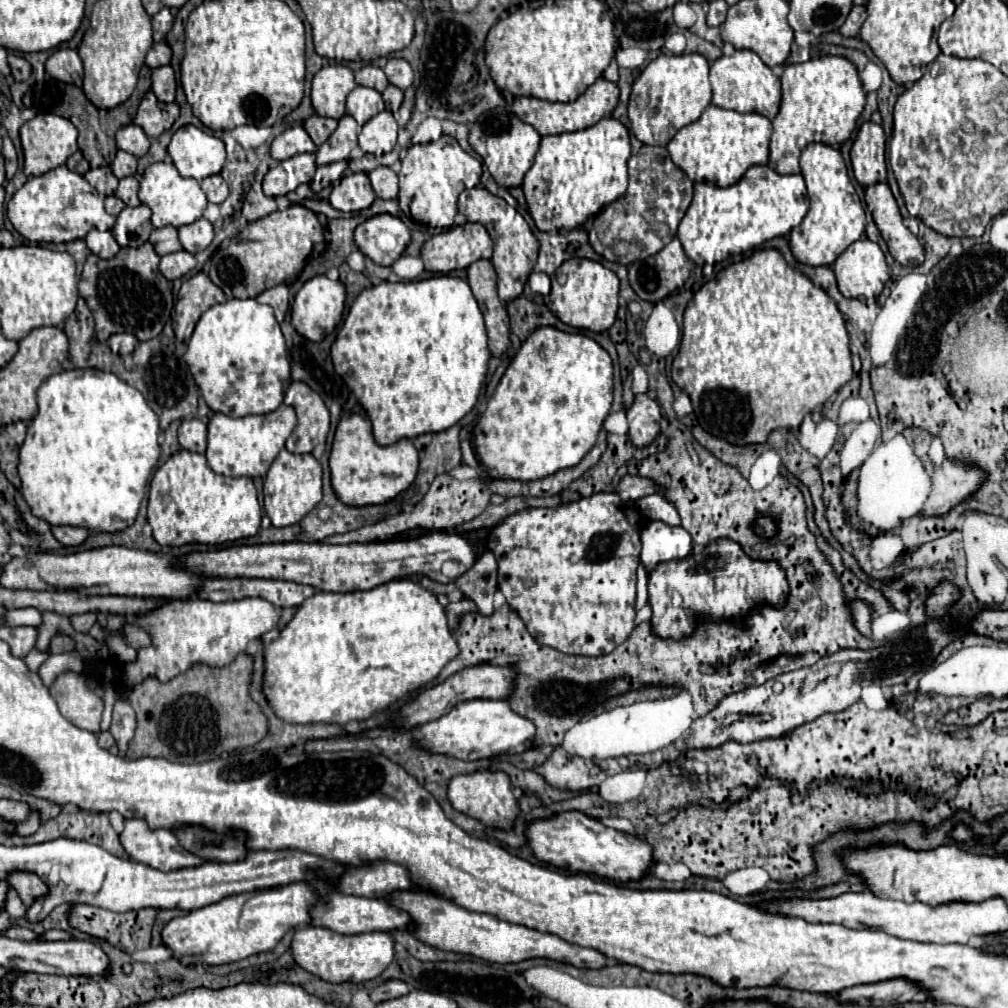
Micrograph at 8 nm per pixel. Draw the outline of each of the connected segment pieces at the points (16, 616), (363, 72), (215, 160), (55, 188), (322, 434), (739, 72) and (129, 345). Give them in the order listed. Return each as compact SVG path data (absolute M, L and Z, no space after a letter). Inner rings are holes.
M12 609L8 611L8 619L4 619L2 625L10 625L10 627L18 627L18 625L32 625L38 627L40 625L40 611L38 609Z
M366 65L366 67L358 69L354 75L356 75L356 83L358 85L372 87L376 91L384 91L388 87L388 79L386 79L386 75L384 75L384 71L380 67Z
M184 125L172 135L168 153L178 173L196 181L220 173L226 161L224 143L194 125Z
M60 165L38 177L28 177L28 181L8 203L8 219L22 237L38 243L68 243L84 239L90 229L108 231L116 221L104 211L104 203L96 195L96 189L66 165Z
M292 381L284 403L292 405L298 415L298 425L286 441L288 451L310 453L318 443L326 441L330 429L330 413L316 391L312 391L302 381Z
M742 49L729 56L722 53L720 59L716 59L710 67L710 81L714 93L712 103L722 109L732 109L738 113L760 113L770 121L780 109L780 79L754 51Z
M118 333L118 335L112 335L108 339L108 345L112 349L114 355L120 355L120 357L126 357L134 351L134 347L138 345L138 339L130 333Z

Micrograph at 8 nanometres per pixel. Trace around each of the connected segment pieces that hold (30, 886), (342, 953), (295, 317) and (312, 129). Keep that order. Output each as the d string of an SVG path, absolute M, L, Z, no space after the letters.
M14 871L12 875L8 875L8 883L18 891L24 905L32 905L36 899L42 899L44 895L48 895L46 883L34 873Z
M326 927L296 929L292 939L292 953L296 963L328 983L362 983L378 977L394 959L394 939L386 931L372 931L362 935L340 935Z
M316 275L310 281L302 285L302 289L296 293L292 303L292 325L300 335L304 335L310 341L322 341L326 333L332 333L344 315L344 303L346 303L346 287L344 283L332 281L326 275Z
M312 115L310 119L304 121L304 129L308 131L308 135L312 137L312 141L316 145L322 145L336 129L338 121L330 119L330 117L320 117L320 115Z

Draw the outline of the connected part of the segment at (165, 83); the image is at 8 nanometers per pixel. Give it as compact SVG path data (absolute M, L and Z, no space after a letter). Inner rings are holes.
M170 65L152 69L152 91L164 103L174 103L176 97L176 77Z

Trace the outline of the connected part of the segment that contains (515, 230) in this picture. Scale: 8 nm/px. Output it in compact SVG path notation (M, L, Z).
M476 185L474 189L462 191L460 199L458 199L458 209L468 221L482 223L494 241L492 265L498 273L498 295L500 295L500 299L512 301L512 299L520 297L522 289L528 281L528 275L536 263L536 255L538 255L538 239L534 237L526 219L514 207L510 207L504 199L492 195L482 185Z

